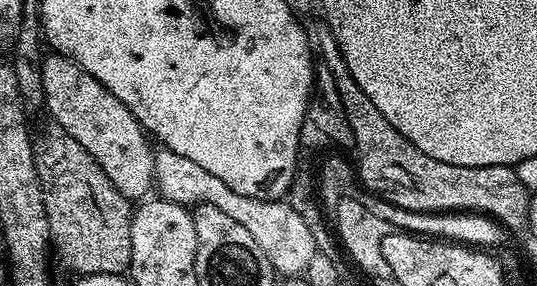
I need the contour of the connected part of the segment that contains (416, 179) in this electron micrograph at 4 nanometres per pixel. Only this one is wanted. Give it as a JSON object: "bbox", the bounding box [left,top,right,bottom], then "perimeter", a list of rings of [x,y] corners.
{"bbox":[347,104,463,212],"perimeter":[[[368,104],[348,105],[347,116],[354,134],[357,176],[370,192],[389,203],[415,212],[463,212],[463,166],[438,162],[413,146],[385,119],[385,114]]]}

